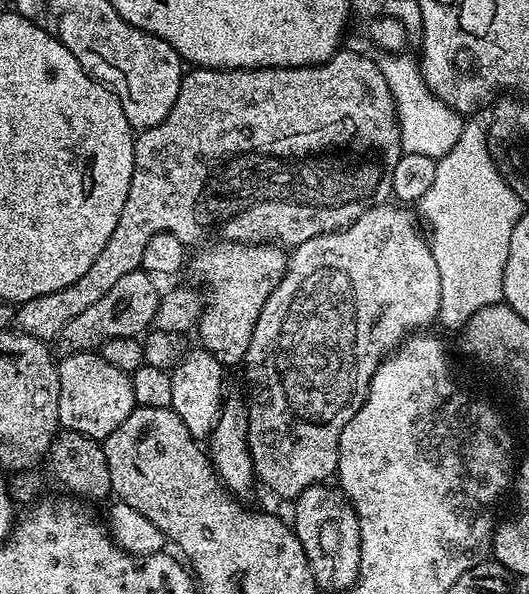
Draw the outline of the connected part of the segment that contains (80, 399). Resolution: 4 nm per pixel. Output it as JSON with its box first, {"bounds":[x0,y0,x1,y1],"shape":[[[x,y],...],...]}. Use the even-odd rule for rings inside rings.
{"bounds":[58,351,137,442],"shape":[[[98,351],[72,352],[58,361],[59,423],[66,431],[77,431],[100,442],[107,439],[137,407],[128,373],[117,370]]]}

